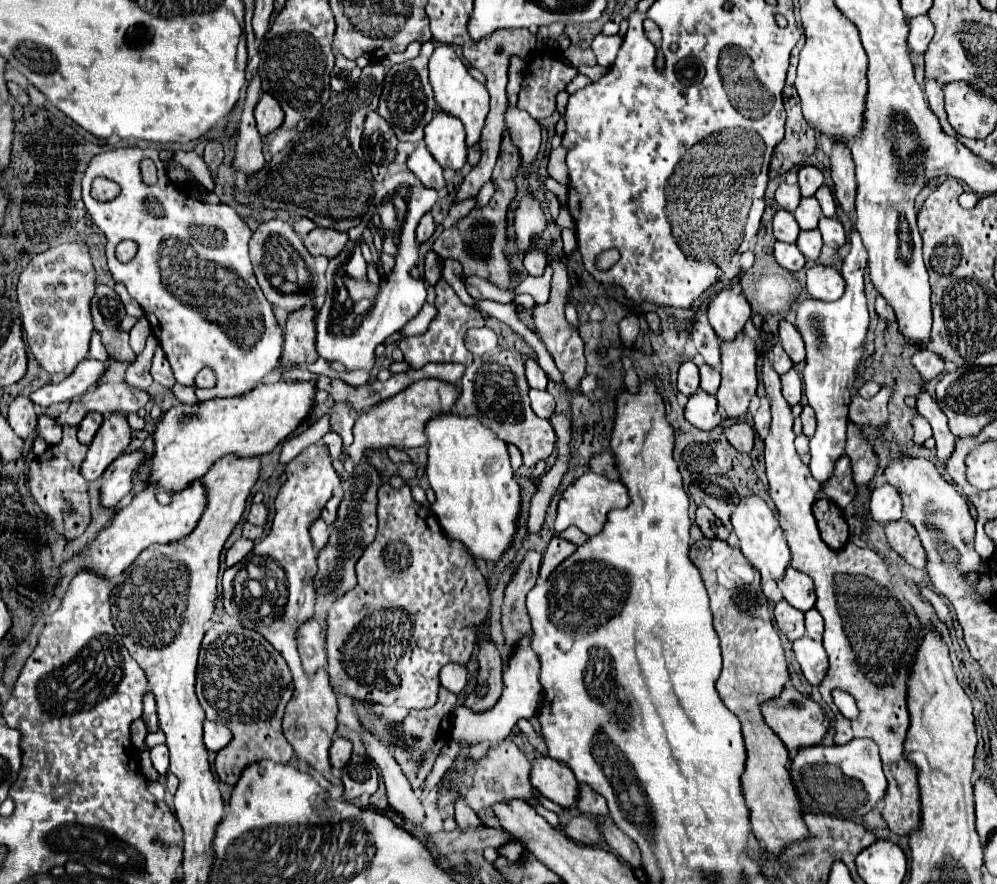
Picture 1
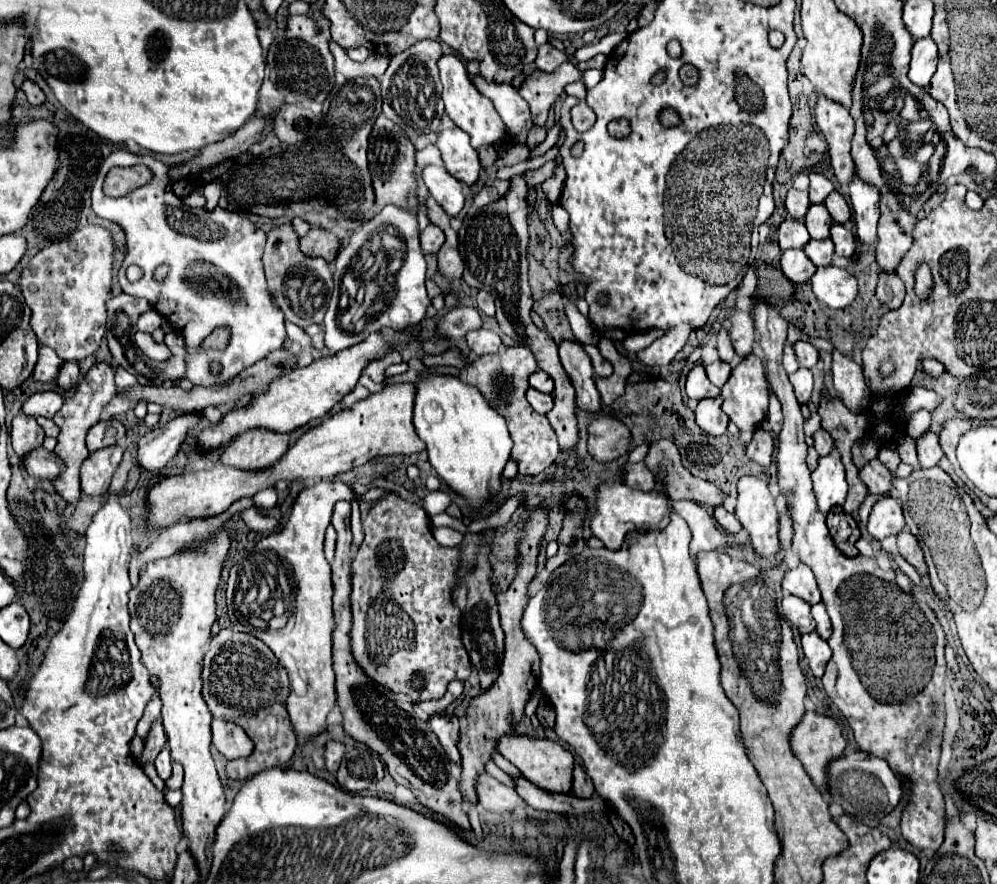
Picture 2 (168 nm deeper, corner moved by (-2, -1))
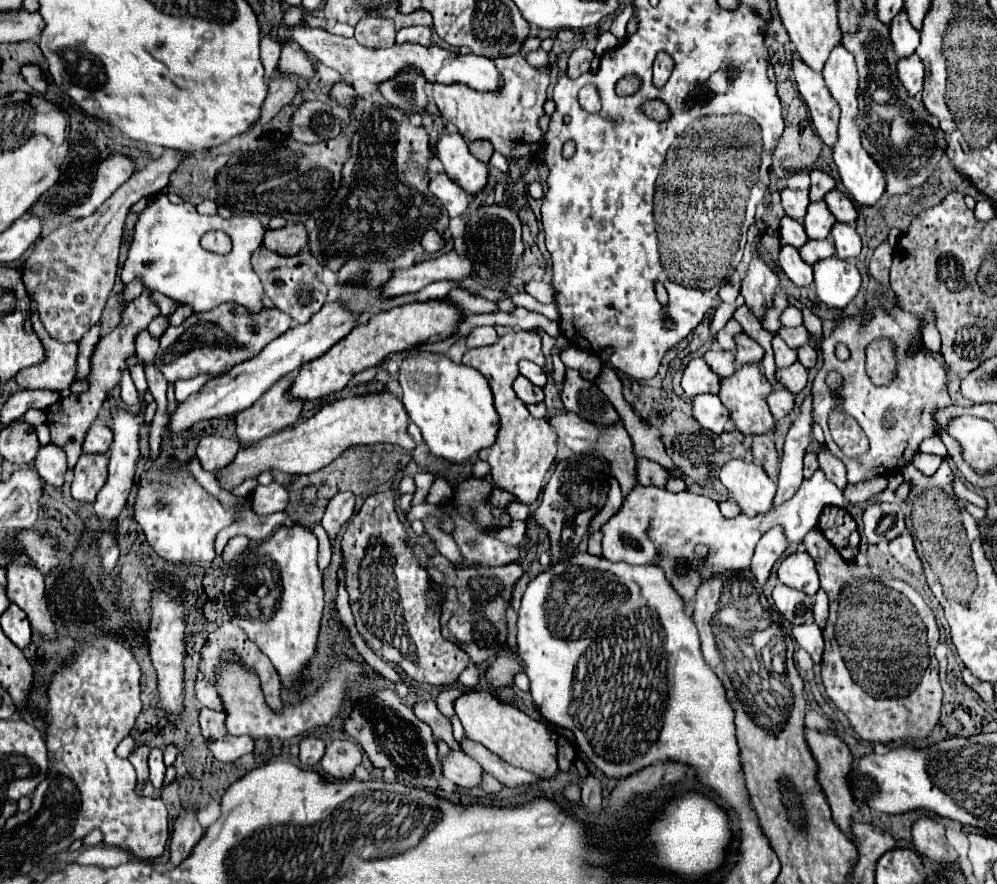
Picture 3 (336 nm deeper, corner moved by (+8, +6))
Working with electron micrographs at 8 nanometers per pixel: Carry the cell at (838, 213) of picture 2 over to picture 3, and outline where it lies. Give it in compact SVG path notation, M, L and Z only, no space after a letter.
M831 190L825 196L825 202L827 202L829 210L833 212L833 216L837 218L837 222L853 224L857 220L857 206L855 206L855 202L849 196L845 196L843 192Z

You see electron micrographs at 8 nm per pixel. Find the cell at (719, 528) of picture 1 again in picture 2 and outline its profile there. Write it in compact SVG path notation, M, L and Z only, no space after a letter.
M715 507L713 517L717 519L717 523L731 535L737 535L741 531L741 523L735 519L733 513L729 513L725 507Z

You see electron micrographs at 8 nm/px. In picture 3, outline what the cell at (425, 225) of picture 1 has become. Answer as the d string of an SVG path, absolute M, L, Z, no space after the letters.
M429 230L429 232L425 232L425 236L423 236L423 240L421 240L421 246L423 246L427 252L437 252L437 250L441 250L441 248L445 246L445 240L443 240L435 230Z

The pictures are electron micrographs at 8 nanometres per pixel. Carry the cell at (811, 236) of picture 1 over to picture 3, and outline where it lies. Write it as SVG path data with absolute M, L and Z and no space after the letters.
M825 238L825 240L809 240L803 248L799 248L799 254L801 254L801 258L807 264L813 266L815 262L833 256L833 240L831 238Z

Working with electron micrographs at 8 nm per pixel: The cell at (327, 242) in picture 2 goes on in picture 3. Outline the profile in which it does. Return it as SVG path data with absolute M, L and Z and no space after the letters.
M287 224L285 228L279 230L265 230L263 244L277 254L293 256L303 246L307 246L307 232L303 224Z

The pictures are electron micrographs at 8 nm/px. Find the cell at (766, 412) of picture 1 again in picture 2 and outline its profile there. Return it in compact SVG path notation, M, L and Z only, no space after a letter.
M771 393L771 397L769 397L767 423L771 425L771 431L773 431L773 433L779 433L781 423L783 423L783 415L781 415L781 403L779 403L779 399L777 399L773 393Z

